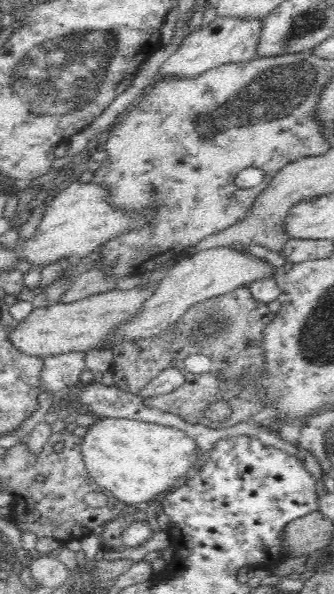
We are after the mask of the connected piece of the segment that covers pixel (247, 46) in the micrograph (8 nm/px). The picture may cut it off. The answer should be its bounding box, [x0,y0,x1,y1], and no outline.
[158,17,263,79]

